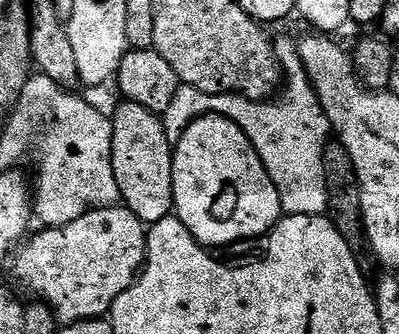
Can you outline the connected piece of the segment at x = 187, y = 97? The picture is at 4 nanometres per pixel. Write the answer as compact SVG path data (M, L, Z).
M277 40L275 51L284 76L279 94L268 102L258 102L246 96L212 96L194 88L178 87L175 98L171 98L171 106L167 106L163 114L165 133L170 142L176 142L187 126L201 116L222 116L235 122L255 146L267 174L271 174L271 182L275 182L275 190L279 190L282 213L286 216L323 216L329 211L323 174L325 145L331 140L329 119L305 73L297 44Z

